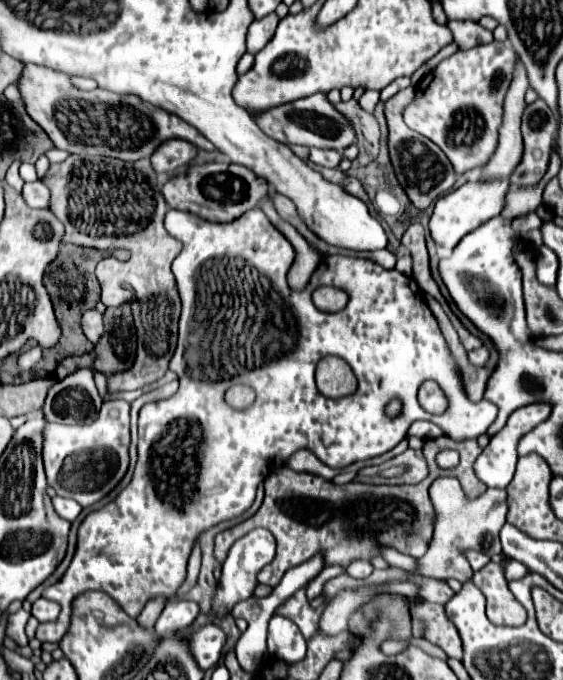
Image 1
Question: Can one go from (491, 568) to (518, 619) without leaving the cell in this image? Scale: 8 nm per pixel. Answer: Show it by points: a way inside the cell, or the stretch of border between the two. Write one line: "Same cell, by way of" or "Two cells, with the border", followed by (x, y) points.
Same cell, by way of (497, 571), (517, 618)

